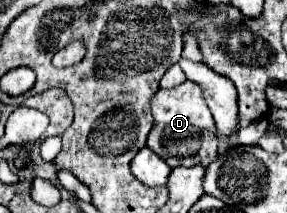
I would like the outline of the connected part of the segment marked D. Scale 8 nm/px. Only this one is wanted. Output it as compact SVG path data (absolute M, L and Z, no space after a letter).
M184 81L172 89L158 89L150 99L150 109L154 117L154 127L148 135L148 147L162 157L170 167L192 167L192 165L208 165L218 155L218 135L216 125L210 115L208 105L204 103L202 91L198 85Z

